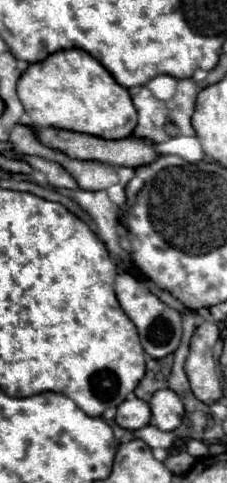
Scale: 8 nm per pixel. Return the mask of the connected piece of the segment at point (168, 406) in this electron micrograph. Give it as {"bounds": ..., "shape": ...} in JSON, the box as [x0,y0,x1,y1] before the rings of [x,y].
{"bounds":[149,389,183,431],"shape":[[[171,389],[157,391],[149,401],[151,413],[153,413],[153,425],[161,431],[173,431],[183,423],[183,403],[181,397]]]}

